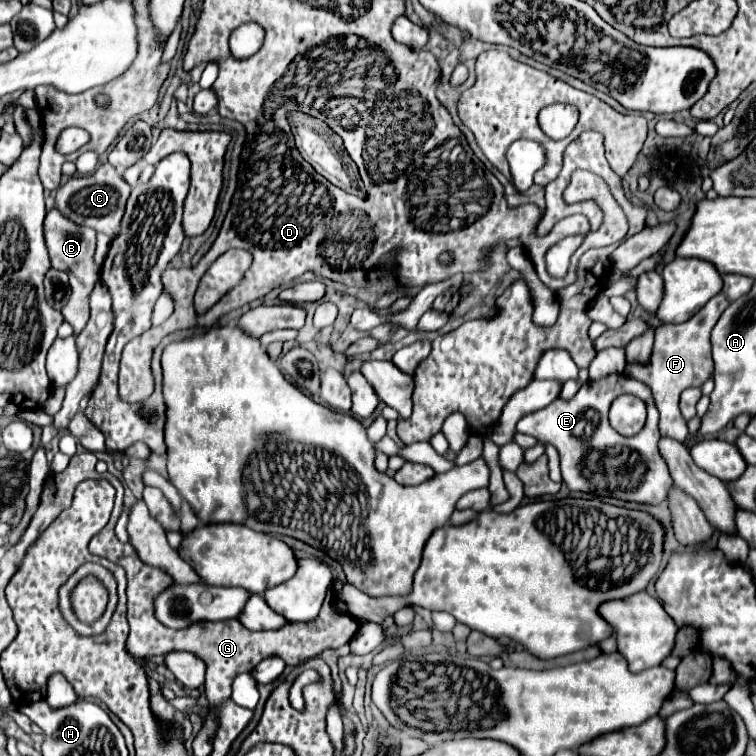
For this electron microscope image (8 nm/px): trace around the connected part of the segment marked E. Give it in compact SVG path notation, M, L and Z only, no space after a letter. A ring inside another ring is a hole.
M614 373L602 377L598 381L588 381L580 387L580 391L570 399L554 399L548 407L524 415L518 425L518 433L526 433L536 437L540 443L552 443L560 453L560 467L562 467L562 481L572 491L596 493L600 497L616 497L624 501L638 501L638 503L660 503L668 497L672 489L672 477L664 457L660 455L658 441L658 409L652 403L652 395L646 383L628 377L626 373ZM630 393L646 401L648 405L648 421L644 429L634 437L618 435L608 423L608 409L610 403L622 395ZM588 457L596 459L592 463L584 463Z

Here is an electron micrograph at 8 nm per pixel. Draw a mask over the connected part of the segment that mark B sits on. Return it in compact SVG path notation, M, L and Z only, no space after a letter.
M52 209L46 215L44 221L44 237L46 237L46 247L50 251L50 259L52 259L52 267L64 270L70 275L70 285L72 285L72 299L68 301L68 305L62 309L64 319L74 327L74 333L78 335L80 329L86 325L90 309L88 309L88 297L92 287L96 285L98 277L100 277L100 267L94 263L94 251L96 251L96 231L90 227L78 227L76 223L68 221L66 217L62 217L56 209Z

